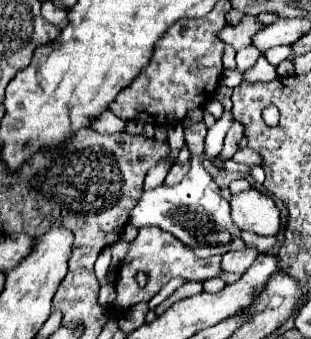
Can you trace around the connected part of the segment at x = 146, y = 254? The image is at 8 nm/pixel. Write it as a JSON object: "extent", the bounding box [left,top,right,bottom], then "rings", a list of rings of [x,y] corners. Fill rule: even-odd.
{"extent":[115,226,221,312],"rings":[[[147,226],[139,228],[137,238],[131,242],[131,248],[123,262],[119,264],[119,276],[117,276],[117,300],[115,300],[115,310],[117,312],[127,312],[133,304],[145,302],[147,294],[157,294],[169,280],[183,277],[186,281],[205,282],[217,277],[221,272],[221,256],[211,256],[211,258],[197,258],[189,246],[185,246],[179,238],[173,238],[173,234],[167,234],[165,230],[157,226]],[[137,272],[147,274],[147,284],[141,288],[135,280]]]}

